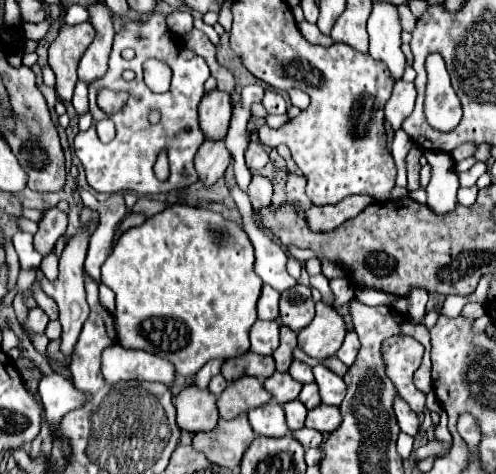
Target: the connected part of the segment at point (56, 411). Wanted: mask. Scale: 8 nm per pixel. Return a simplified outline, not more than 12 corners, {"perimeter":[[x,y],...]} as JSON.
{"perimeter":[[59,373],[41,375],[37,389],[45,405],[45,421],[81,407],[85,395],[69,391]]}

